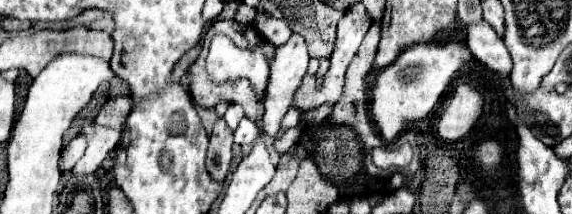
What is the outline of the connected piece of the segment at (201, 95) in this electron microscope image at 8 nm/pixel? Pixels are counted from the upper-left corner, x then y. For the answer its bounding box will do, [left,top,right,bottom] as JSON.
[191,49,229,107]

